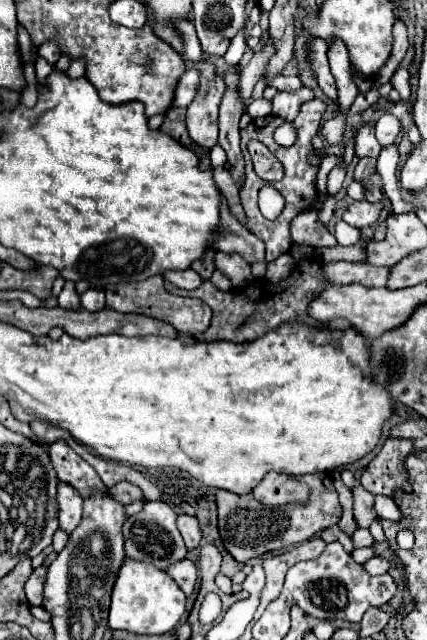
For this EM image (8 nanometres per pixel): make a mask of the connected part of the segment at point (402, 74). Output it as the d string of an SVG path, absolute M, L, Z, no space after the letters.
M397 68L397 72L391 78L391 86L399 92L403 102L409 100L409 96L411 96L411 90L409 90L409 72L405 68Z

